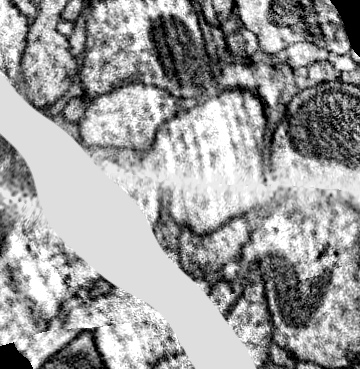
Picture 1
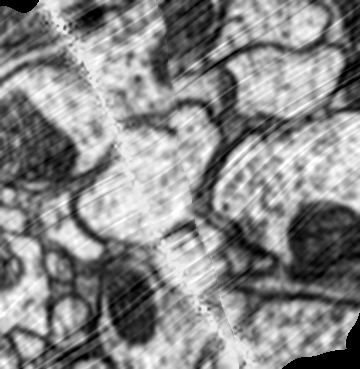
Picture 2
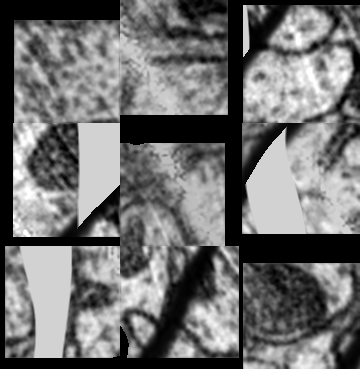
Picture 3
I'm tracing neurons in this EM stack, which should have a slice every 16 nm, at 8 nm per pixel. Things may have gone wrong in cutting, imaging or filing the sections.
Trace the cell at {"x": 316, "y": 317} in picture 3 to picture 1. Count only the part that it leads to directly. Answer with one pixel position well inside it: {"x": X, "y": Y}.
{"x": 329, "y": 149}

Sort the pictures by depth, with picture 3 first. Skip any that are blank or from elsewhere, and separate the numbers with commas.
3, 2, 1

